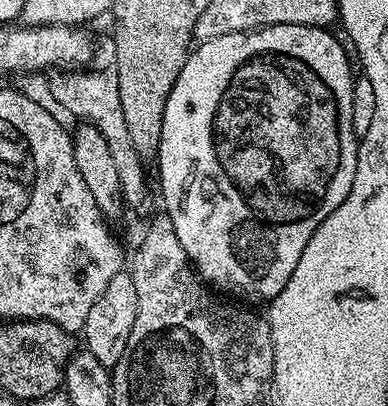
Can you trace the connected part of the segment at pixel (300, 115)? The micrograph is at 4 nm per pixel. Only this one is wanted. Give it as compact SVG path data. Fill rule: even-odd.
M279 24L250 32L231 32L222 38L197 43L182 66L182 74L178 74L178 82L174 82L174 90L170 90L170 98L166 98L158 157L160 192L164 195L163 211L170 222L174 222L178 242L182 242L182 250L186 250L201 281L217 293L229 292L237 296L240 299L237 301L270 302L282 294L286 282L290 282L290 274L294 274L294 266L298 266L298 258L302 258L302 250L306 250L306 242L310 242L314 230L318 230L324 219L338 210L338 206L342 206L346 194L350 194L350 186L354 186L354 174L358 166L358 137L352 131L354 68L349 64L339 39L330 33L328 28Z

